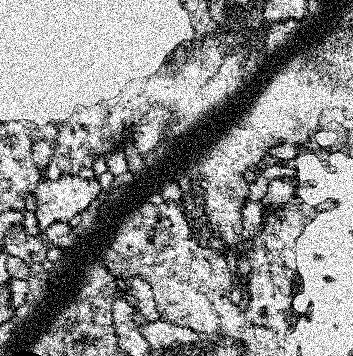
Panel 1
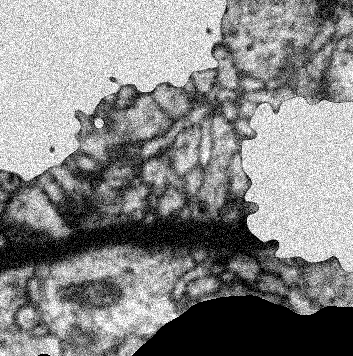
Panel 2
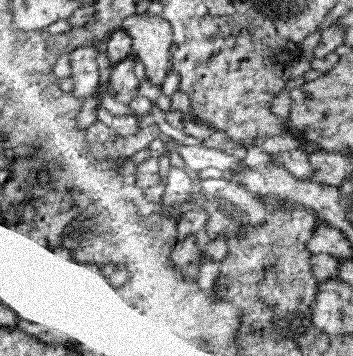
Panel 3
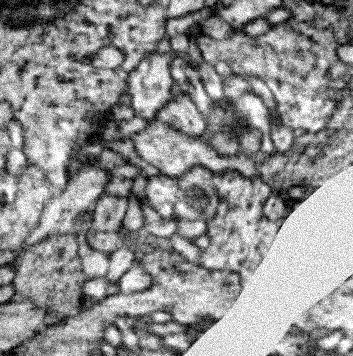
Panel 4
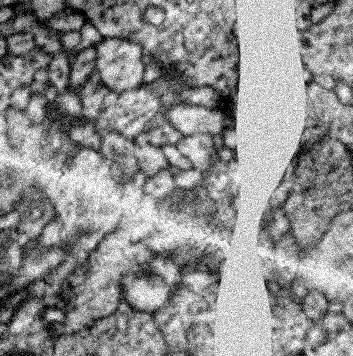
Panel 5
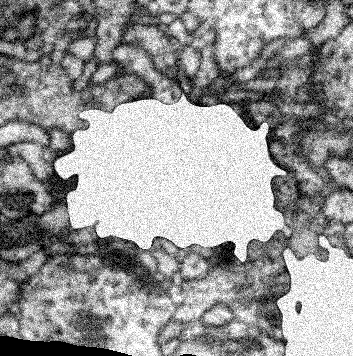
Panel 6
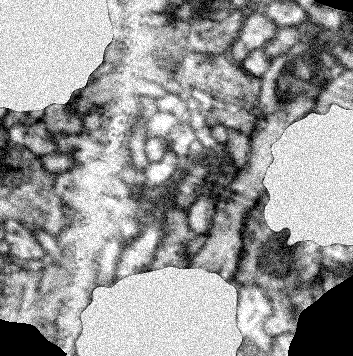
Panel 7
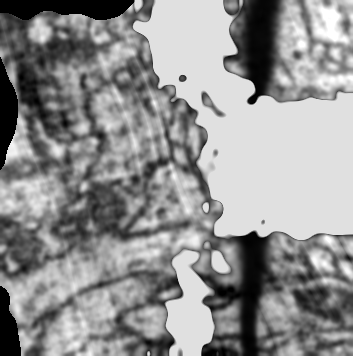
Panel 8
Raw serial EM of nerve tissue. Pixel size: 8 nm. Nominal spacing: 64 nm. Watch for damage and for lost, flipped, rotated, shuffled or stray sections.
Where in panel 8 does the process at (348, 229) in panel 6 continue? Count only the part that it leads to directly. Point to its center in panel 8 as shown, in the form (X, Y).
(321, 260)

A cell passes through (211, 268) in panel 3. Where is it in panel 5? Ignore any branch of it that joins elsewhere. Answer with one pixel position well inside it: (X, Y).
(278, 225)

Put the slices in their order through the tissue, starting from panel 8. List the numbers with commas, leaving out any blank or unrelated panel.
8, 7, 5, 4, 1, 3, 2, 6

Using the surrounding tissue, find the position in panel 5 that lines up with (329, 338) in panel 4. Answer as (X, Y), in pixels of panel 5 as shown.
(71, 306)

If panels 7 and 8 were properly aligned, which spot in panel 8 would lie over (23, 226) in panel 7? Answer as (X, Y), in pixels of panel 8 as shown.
(102, 148)

